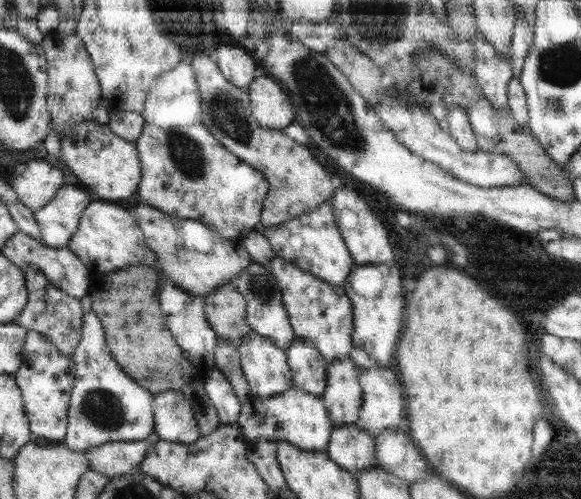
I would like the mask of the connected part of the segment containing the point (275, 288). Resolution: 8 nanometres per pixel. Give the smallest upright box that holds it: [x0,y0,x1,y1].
[234,261,297,348]

